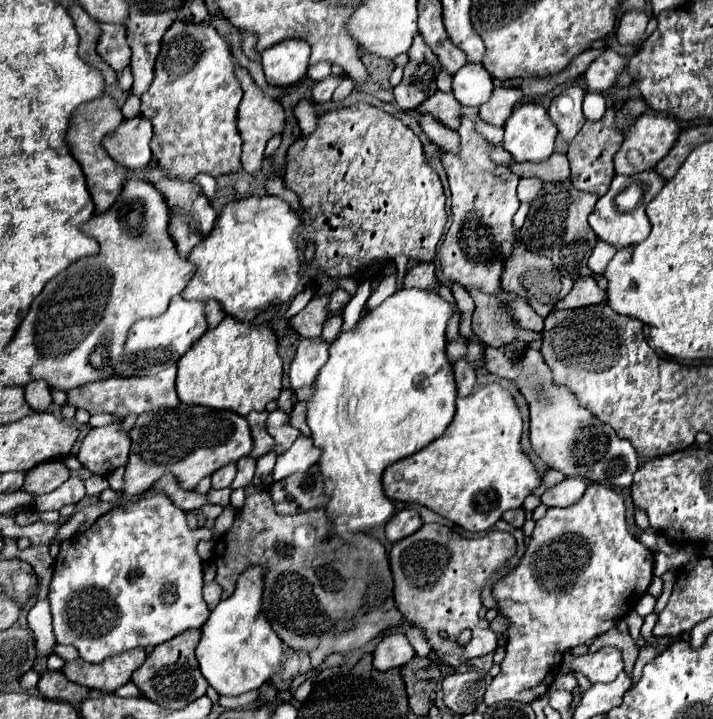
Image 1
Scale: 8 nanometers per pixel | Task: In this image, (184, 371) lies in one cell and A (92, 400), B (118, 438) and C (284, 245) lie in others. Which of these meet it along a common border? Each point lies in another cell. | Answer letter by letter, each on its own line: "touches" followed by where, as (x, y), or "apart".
A: touches (175, 384)
B: apart
C: touches (240, 321)

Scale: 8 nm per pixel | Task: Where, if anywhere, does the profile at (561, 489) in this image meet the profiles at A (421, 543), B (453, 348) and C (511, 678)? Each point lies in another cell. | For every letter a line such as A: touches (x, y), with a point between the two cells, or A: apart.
A: apart
B: apart
C: touches (573, 503)

